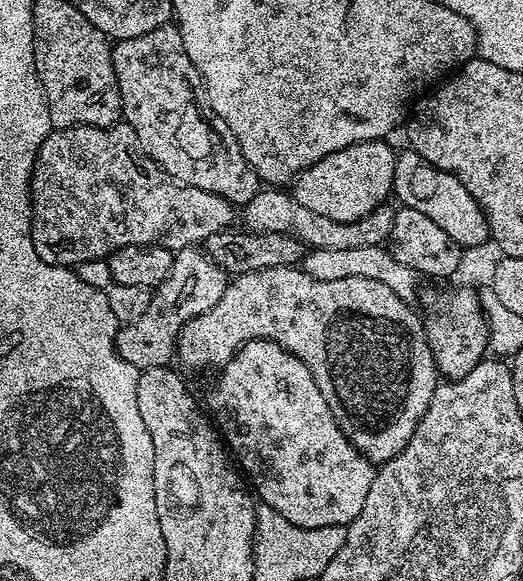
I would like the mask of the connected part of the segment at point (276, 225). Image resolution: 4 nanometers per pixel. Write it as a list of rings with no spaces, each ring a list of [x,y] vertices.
[[[261,189],[241,207],[242,226],[257,233],[285,233],[288,237],[297,237],[308,248],[317,249],[358,249],[364,245],[383,245],[390,240],[395,211],[384,205],[373,209],[357,221],[329,221],[313,209],[305,209],[294,197],[283,189]]]

